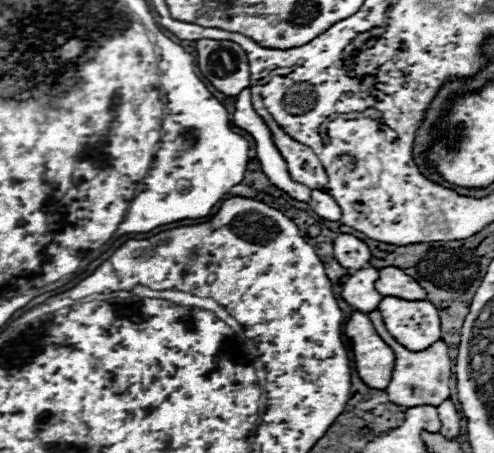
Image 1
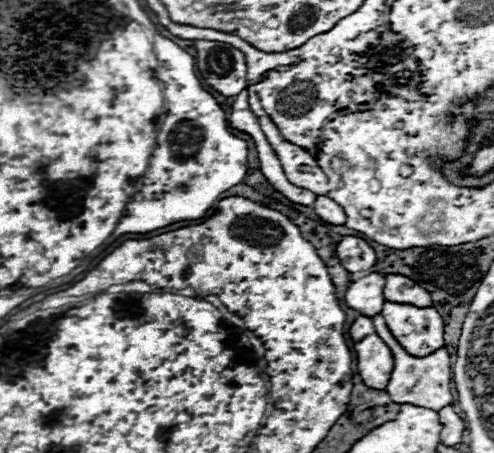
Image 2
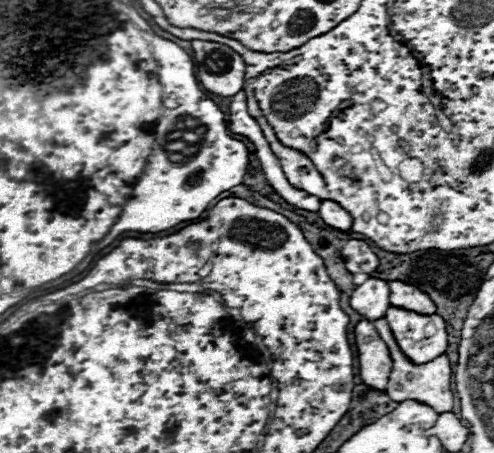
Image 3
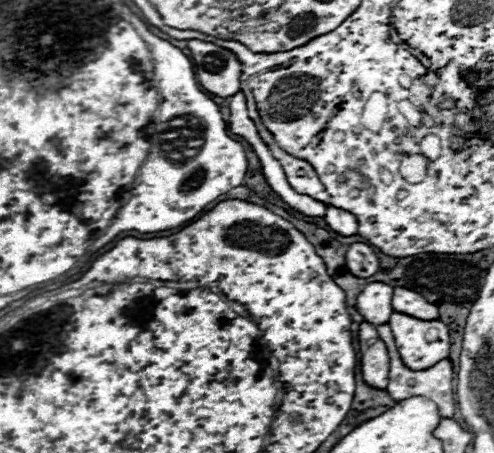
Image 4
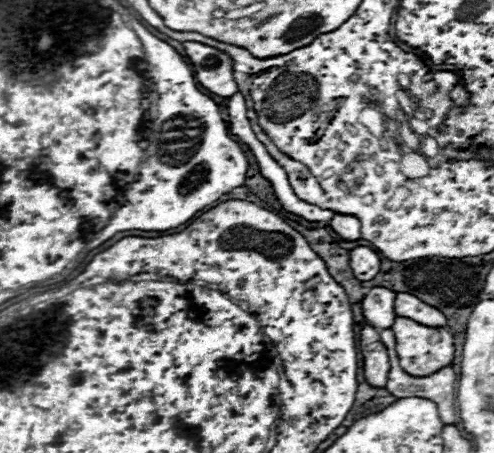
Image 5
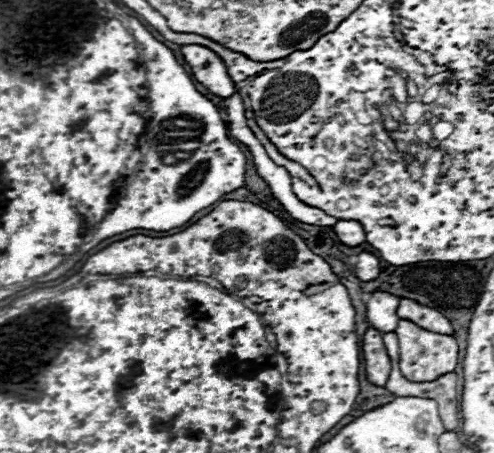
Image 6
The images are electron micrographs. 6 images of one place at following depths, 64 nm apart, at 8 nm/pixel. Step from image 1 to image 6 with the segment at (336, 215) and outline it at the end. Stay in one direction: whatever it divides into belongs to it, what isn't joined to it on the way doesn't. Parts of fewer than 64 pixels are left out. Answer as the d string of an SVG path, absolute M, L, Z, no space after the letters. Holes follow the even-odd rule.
M338 220L338 224L334 224L334 232L336 232L338 240L346 246L358 246L358 244L366 242L364 228L356 220L352 220L352 222L350 220Z

